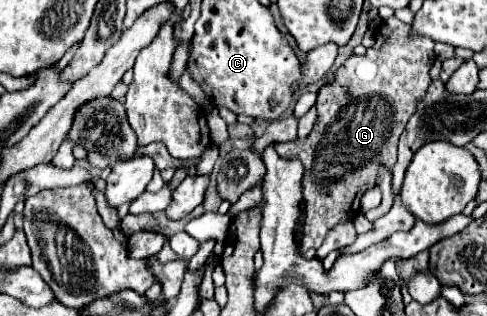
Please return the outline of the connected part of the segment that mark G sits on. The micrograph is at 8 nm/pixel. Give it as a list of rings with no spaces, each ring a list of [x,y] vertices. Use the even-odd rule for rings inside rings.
[[[397,17],[385,19],[379,29],[375,31],[375,45],[367,49],[363,57],[351,55],[345,65],[335,73],[335,79],[319,89],[317,97],[317,123],[313,131],[305,139],[289,141],[289,143],[275,143],[275,149],[281,157],[297,157],[303,161],[305,175],[303,175],[303,201],[305,212],[302,222],[303,239],[298,246],[299,254],[307,249],[318,249],[331,227],[339,221],[347,221],[355,217],[355,211],[349,213],[357,195],[363,195],[377,183],[379,165],[385,163],[389,169],[397,161],[397,141],[403,133],[407,121],[417,111],[417,103],[425,97],[427,87],[431,85],[429,69],[435,61],[433,51],[435,41],[425,39],[421,35],[413,35],[410,24],[401,23]]]

